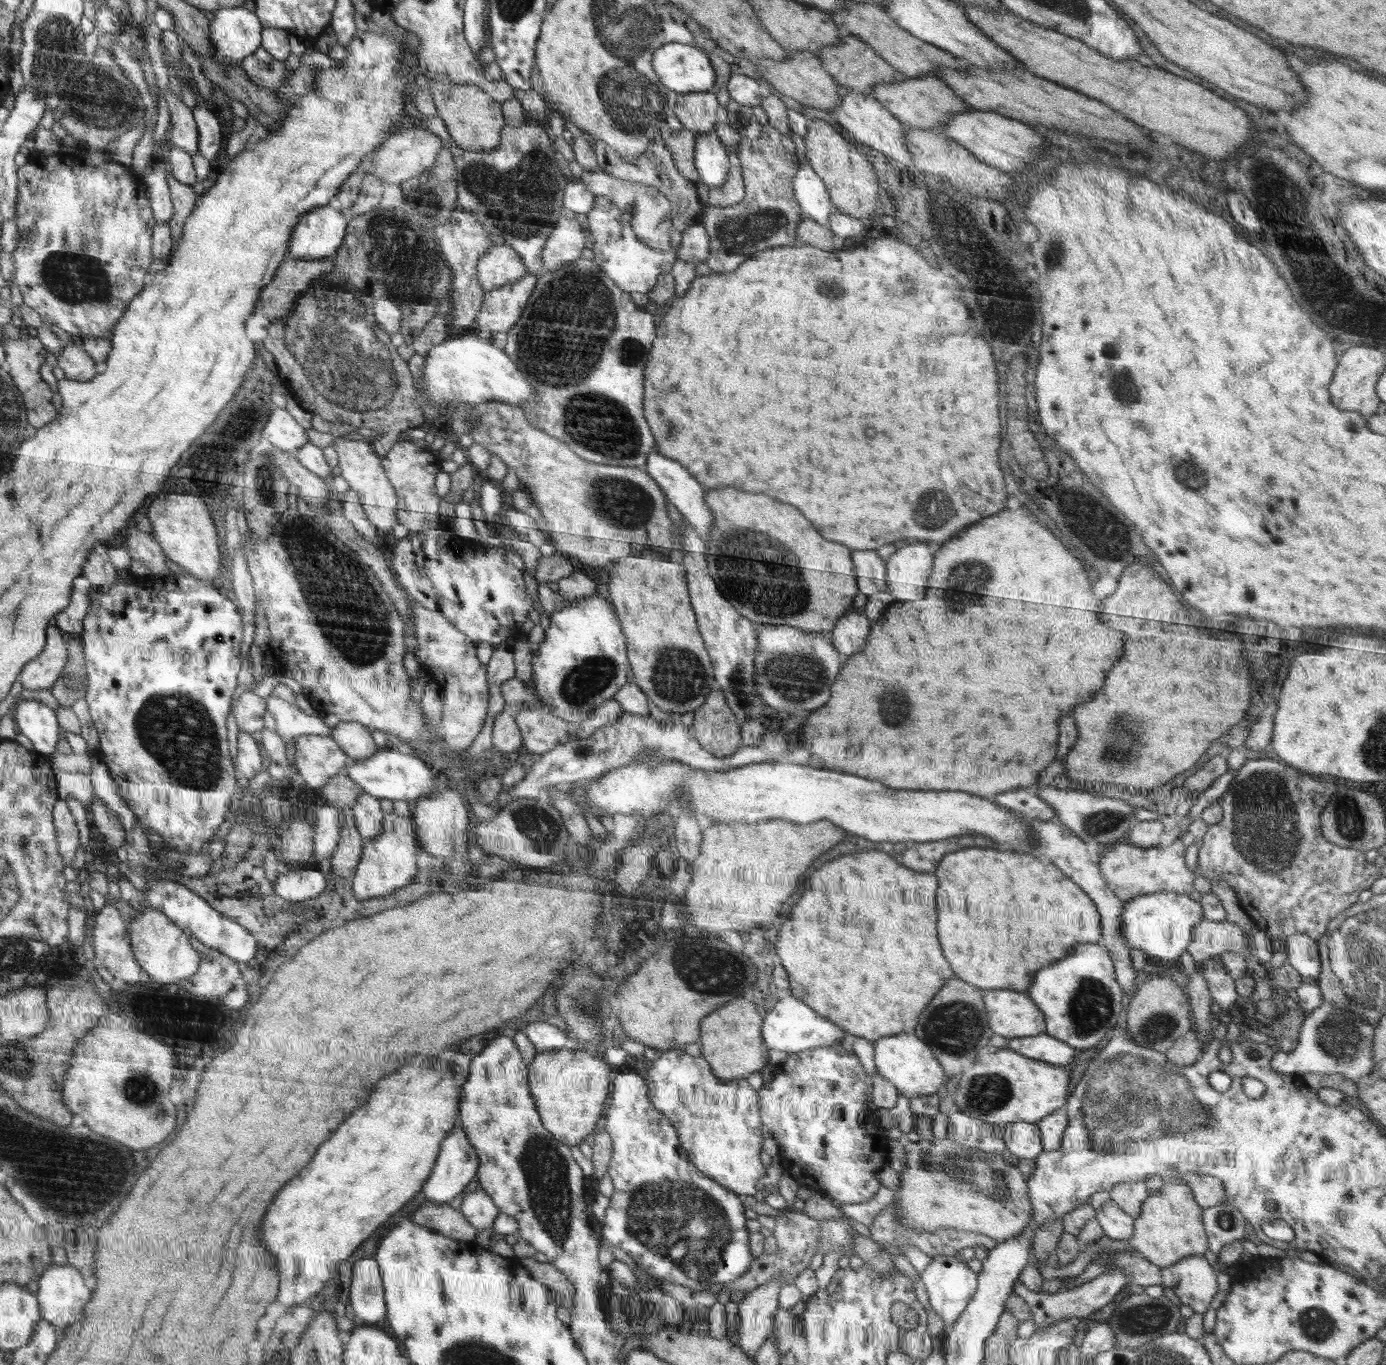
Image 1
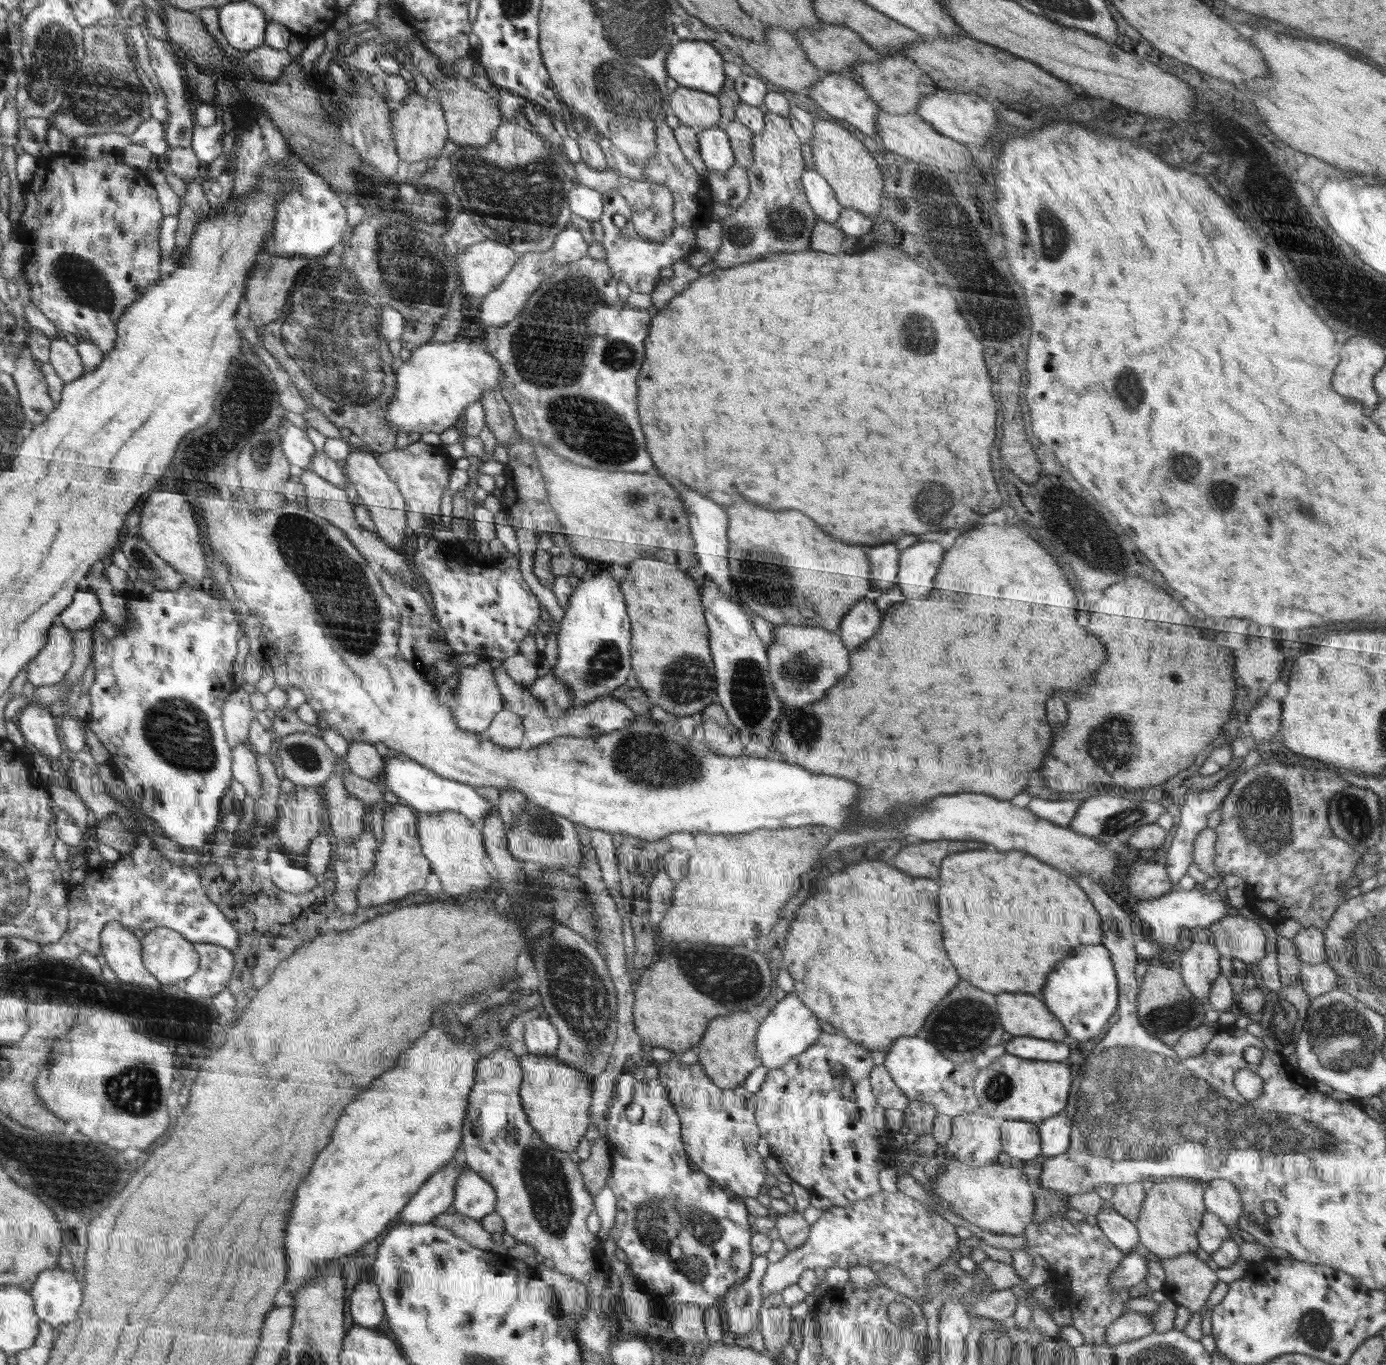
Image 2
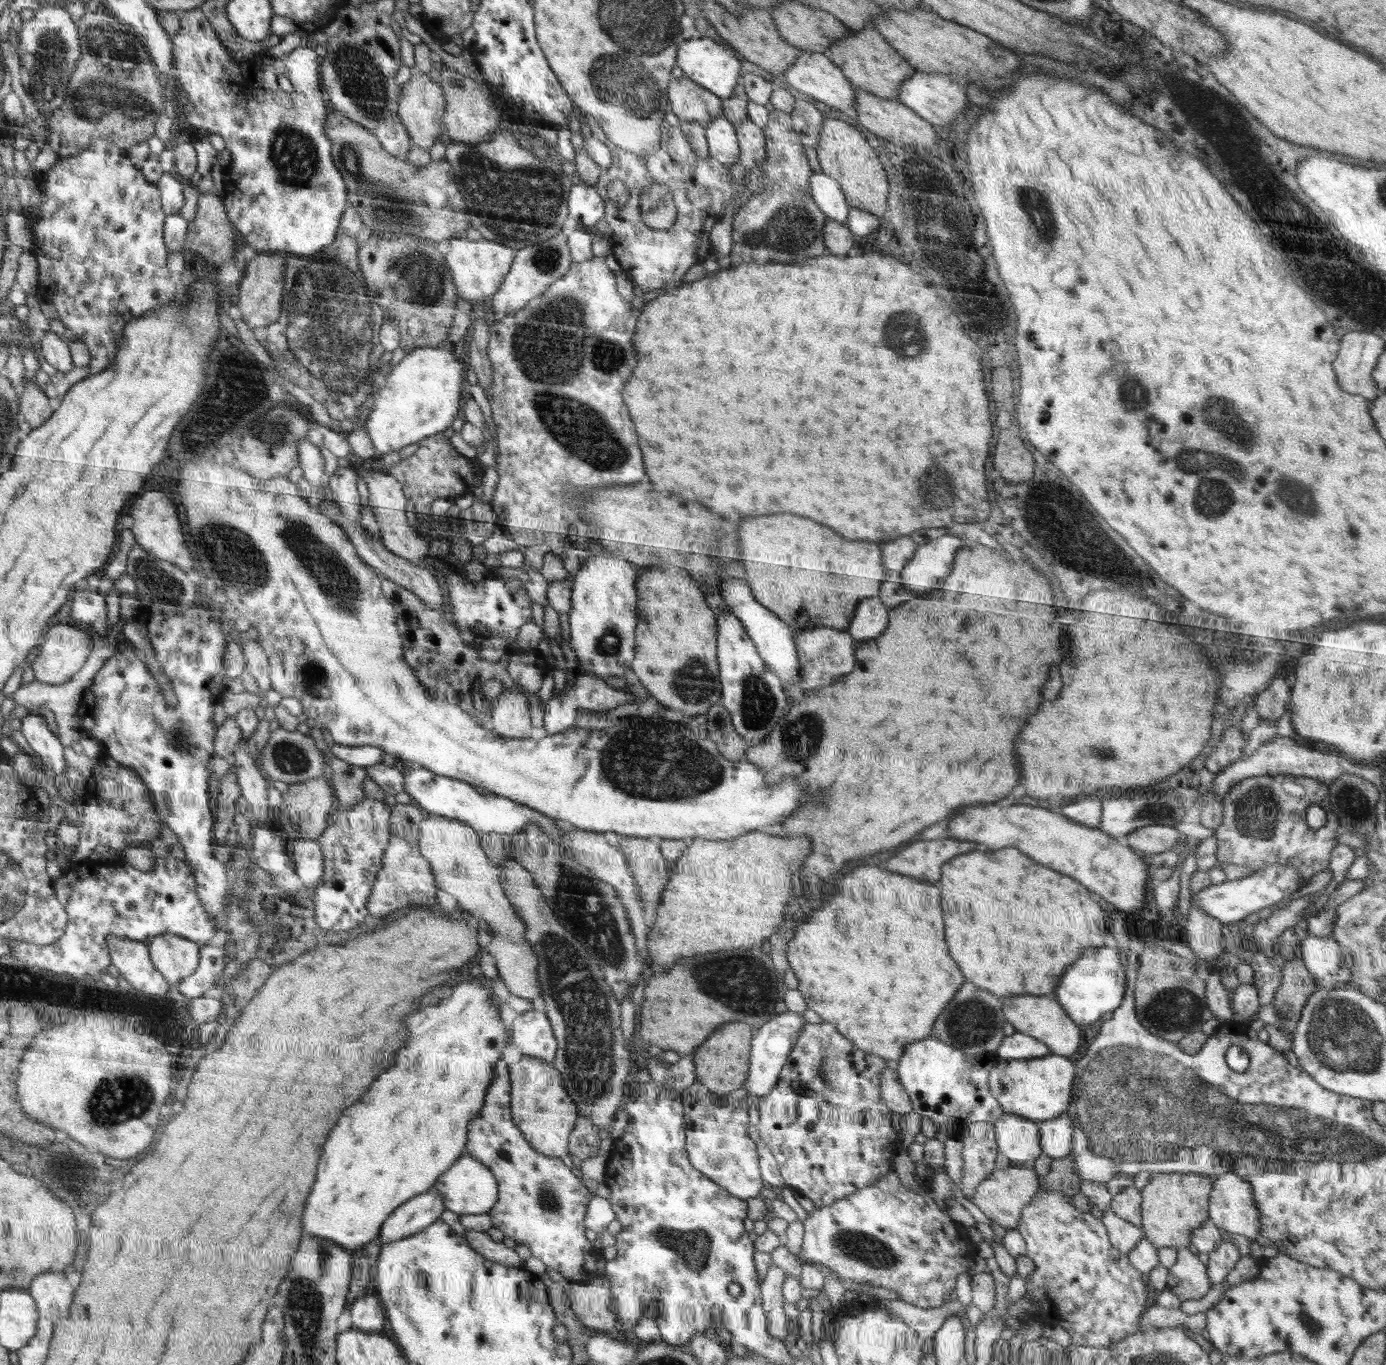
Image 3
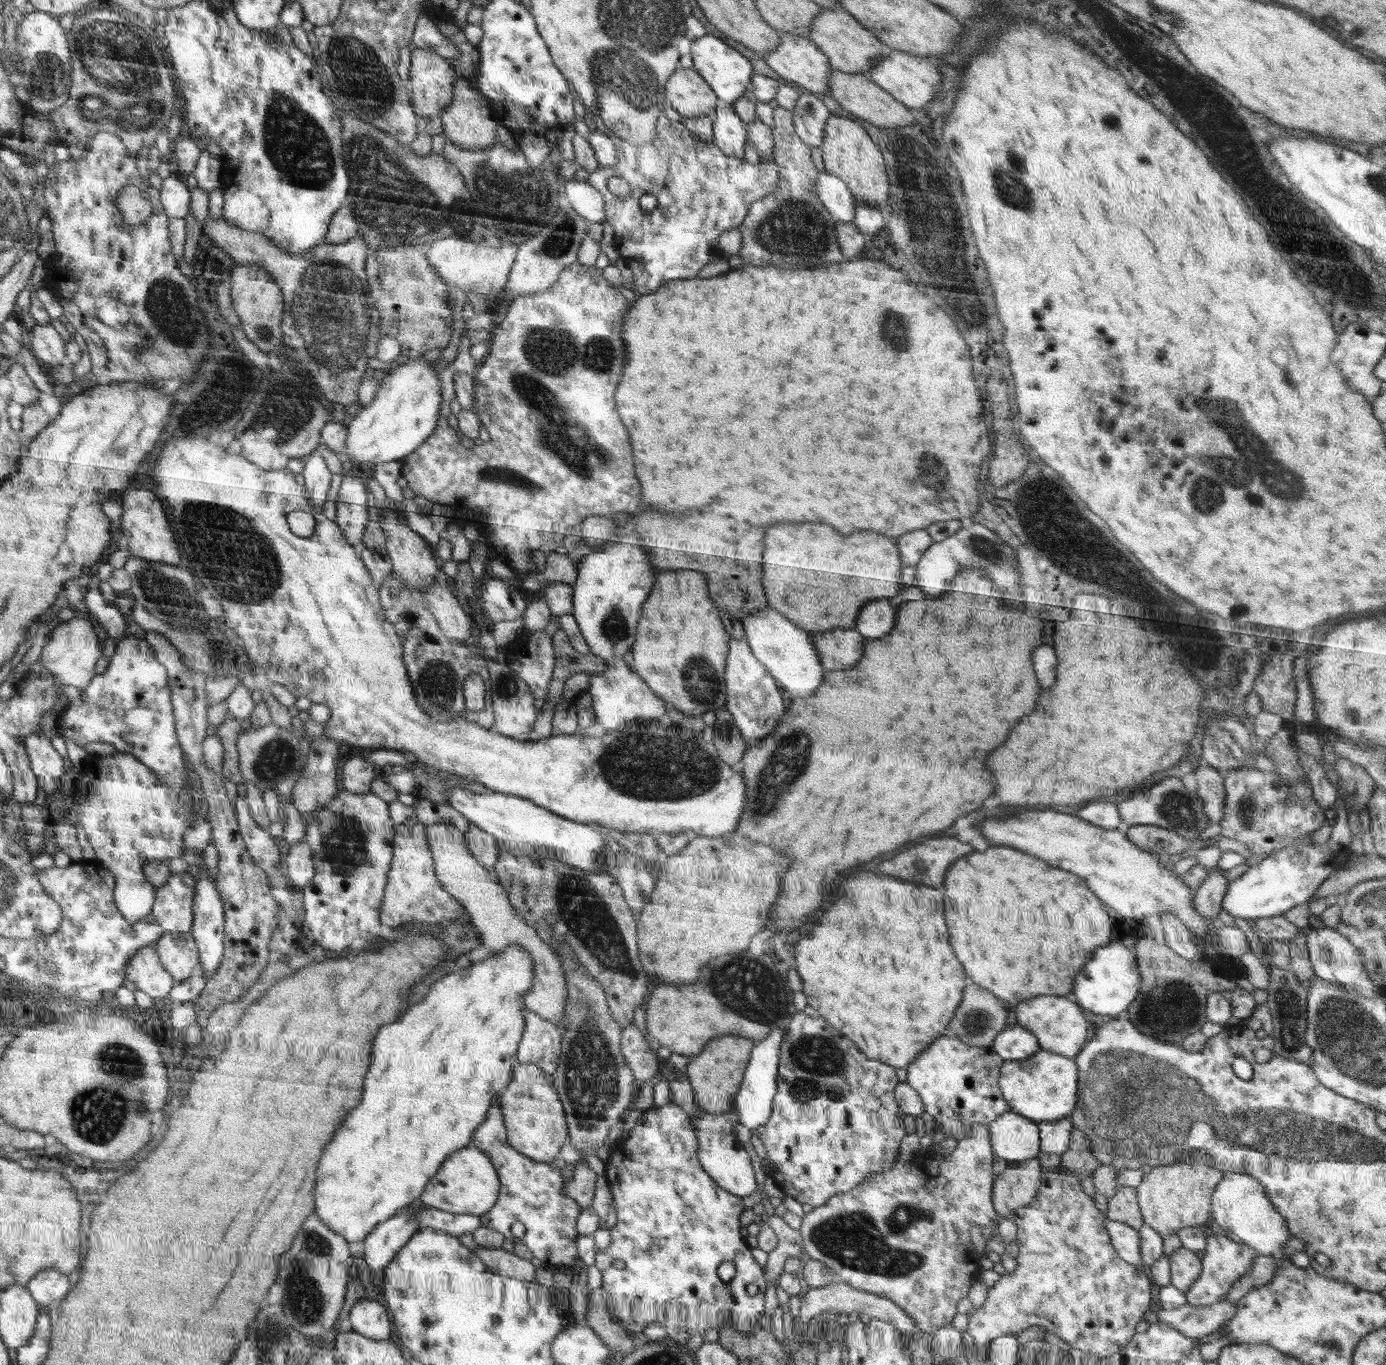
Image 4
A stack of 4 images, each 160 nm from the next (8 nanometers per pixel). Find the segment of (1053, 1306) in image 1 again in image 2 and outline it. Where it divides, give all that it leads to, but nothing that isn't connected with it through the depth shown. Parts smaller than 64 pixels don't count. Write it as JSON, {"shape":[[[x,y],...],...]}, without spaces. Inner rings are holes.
{"shape":[[[1136,1248],[1118,1263],[1118,1266],[1111,1272],[1111,1290],[1130,1288],[1138,1284],[1148,1274],[1152,1264],[1142,1255],[1137,1253]]]}

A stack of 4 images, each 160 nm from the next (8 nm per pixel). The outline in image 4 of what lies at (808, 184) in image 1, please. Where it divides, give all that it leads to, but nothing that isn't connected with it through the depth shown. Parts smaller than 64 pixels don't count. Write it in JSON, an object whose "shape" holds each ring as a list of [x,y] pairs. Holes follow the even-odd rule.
{"shape":[[[822,171],[816,179],[815,190],[836,222],[848,223],[854,219],[855,197],[839,176]]]}

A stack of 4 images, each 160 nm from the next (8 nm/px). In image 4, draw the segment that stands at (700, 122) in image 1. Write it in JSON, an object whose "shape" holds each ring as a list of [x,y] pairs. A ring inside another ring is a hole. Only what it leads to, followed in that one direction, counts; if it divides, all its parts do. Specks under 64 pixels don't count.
{"shape":[[[680,66],[672,73],[665,86],[665,97],[683,117],[707,116],[716,108],[716,96],[710,84],[693,68]]]}

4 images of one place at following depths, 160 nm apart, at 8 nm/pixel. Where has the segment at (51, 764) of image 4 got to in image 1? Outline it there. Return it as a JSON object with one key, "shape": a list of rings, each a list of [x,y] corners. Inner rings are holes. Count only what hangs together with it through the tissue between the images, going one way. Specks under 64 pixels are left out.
{"shape":[[[18,700],[13,707],[18,732],[29,738],[36,751],[50,756],[58,742],[54,709],[38,700]]]}

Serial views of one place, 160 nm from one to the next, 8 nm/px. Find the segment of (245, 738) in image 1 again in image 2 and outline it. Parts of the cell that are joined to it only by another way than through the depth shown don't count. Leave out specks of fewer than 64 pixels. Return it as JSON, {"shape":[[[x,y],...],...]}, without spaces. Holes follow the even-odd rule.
{"shape":[[[244,743],[233,749],[232,770],[235,779],[243,784],[245,794],[256,800],[262,792],[257,756]]]}

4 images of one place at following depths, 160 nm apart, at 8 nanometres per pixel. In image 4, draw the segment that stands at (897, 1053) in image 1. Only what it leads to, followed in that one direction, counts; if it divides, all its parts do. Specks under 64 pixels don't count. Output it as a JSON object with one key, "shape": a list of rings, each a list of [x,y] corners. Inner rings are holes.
{"shape":[[[943,1034],[908,1066],[906,1083],[918,1093],[924,1104],[924,1112],[932,1116],[936,1126],[941,1126],[946,1138],[959,1141],[972,1133],[972,1125],[989,1125],[1002,1114],[1012,1111],[999,1087],[1000,1068],[1003,1062],[1002,1058],[994,1054],[992,1047],[972,1047],[960,1042],[960,1039],[952,1034]]]}

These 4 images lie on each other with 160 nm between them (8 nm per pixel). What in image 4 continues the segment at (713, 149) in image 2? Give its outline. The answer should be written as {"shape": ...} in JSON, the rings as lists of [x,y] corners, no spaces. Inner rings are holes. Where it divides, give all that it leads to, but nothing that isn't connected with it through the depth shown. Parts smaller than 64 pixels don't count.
{"shape":[[[719,101],[713,119],[713,141],[720,151],[742,158],[744,146],[748,142],[742,119],[732,109],[732,103]]]}

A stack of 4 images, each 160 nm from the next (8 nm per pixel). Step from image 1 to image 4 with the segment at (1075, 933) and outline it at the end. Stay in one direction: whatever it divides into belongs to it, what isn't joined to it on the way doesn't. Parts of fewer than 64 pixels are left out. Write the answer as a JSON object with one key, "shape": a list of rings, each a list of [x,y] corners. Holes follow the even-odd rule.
{"shape":[[[992,846],[984,852],[968,854],[956,860],[944,878],[944,914],[956,958],[964,962],[964,972],[972,982],[1012,1002],[1012,1007],[1040,994],[1068,996],[1074,976],[1084,962],[1092,958],[1098,946],[1106,946],[1112,941],[1110,936],[1114,936],[1104,905],[1080,876],[1052,868],[1044,860],[1008,846]]]}

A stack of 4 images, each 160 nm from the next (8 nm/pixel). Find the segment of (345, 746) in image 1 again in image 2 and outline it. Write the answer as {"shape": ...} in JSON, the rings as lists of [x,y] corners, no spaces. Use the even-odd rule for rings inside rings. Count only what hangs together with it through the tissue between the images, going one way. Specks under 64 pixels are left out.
{"shape":[[[349,741],[349,747],[343,759],[347,768],[355,775],[377,782],[383,773],[385,759],[380,756],[371,742]]]}

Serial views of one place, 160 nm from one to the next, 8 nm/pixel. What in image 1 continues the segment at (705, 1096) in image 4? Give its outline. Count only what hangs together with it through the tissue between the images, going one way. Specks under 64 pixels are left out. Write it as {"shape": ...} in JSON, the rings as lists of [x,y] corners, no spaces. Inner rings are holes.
{"shape":[[[736,998],[728,1006],[716,1009],[716,1014],[704,1018],[704,1038],[700,1038],[701,1056],[711,1064],[716,1078],[724,1081],[747,1079],[750,1074],[762,1071],[768,1062],[768,1048],[763,1039],[762,1016],[754,1010],[754,1004]]]}

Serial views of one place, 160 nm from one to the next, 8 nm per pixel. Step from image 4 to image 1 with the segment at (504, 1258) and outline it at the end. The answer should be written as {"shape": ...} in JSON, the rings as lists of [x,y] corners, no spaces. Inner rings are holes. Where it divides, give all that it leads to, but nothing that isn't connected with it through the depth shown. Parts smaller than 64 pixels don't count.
{"shape":[[[423,1201],[422,1206],[411,1215],[410,1220],[440,1234],[448,1235],[448,1238],[461,1241],[474,1242],[476,1234],[479,1233],[479,1229],[474,1228],[460,1211],[446,1203],[434,1204]]]}

